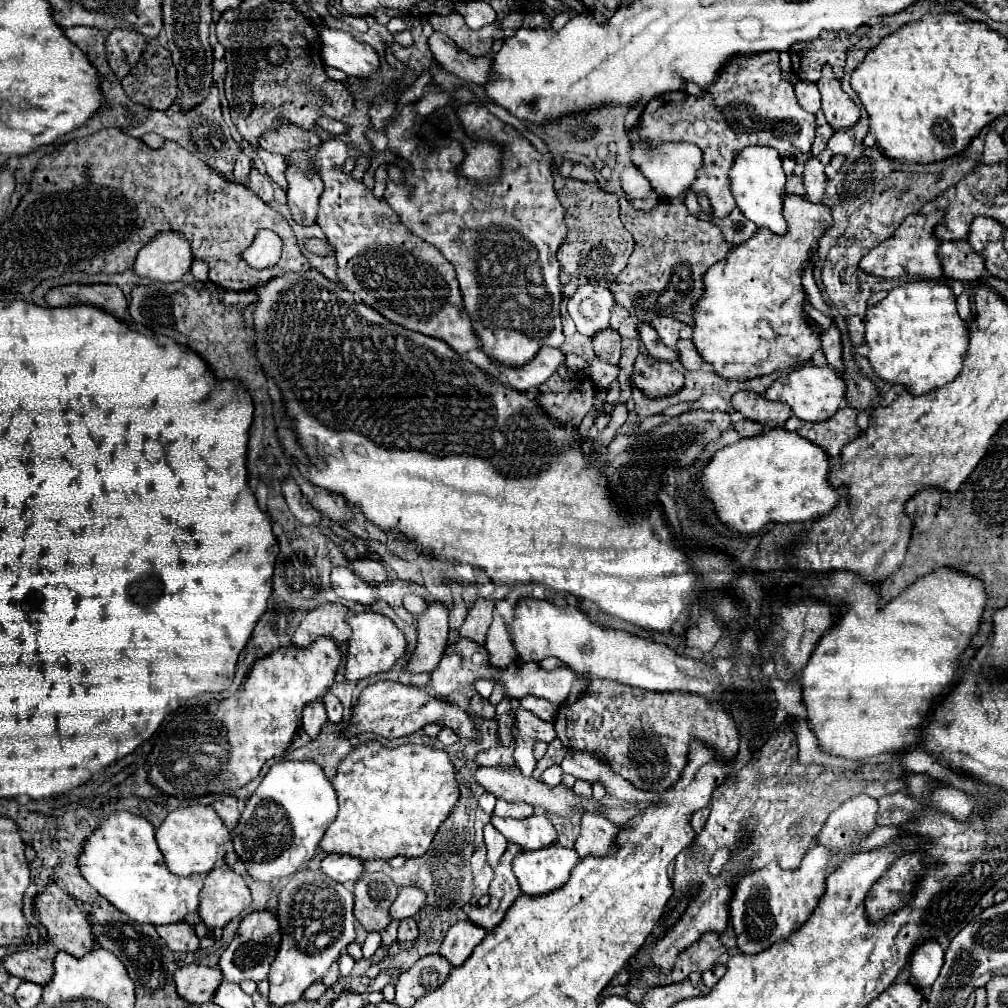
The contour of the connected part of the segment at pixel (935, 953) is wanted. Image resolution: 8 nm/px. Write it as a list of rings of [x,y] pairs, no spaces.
[[[924,942],[910,956],[910,972],[912,972],[910,980],[920,988],[932,986],[936,982],[936,976],[940,974],[942,964],[944,964],[942,946],[938,942]]]

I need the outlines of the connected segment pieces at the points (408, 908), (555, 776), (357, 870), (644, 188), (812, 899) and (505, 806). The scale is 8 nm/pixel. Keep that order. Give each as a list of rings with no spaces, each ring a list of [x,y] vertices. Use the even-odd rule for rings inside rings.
[[[400,888],[398,898],[390,908],[390,916],[392,920],[410,918],[420,910],[422,904],[424,904],[424,892],[420,892],[418,888]]]
[[[550,766],[550,768],[544,772],[542,780],[544,780],[544,784],[546,784],[548,788],[556,788],[556,786],[560,784],[560,780],[562,780],[562,768],[560,768],[560,766]]]
[[[330,854],[322,860],[322,872],[336,882],[356,882],[364,872],[364,862],[346,854]]]
[[[628,166],[622,170],[622,176],[620,176],[620,182],[622,182],[622,192],[630,198],[630,200],[636,200],[636,198],[646,198],[648,194],[652,194],[652,186],[648,180],[644,180],[644,174],[640,174],[636,168]]]
[[[818,844],[804,856],[802,864],[796,870],[782,870],[780,864],[772,862],[764,868],[758,868],[756,872],[748,872],[748,876],[738,878],[728,908],[738,948],[744,954],[758,954],[770,948],[776,940],[790,936],[808,920],[808,916],[812,916],[826,888],[828,860],[830,860],[828,848]]]
[[[496,800],[496,808],[494,808],[494,816],[502,816],[502,818],[528,818],[534,814],[534,808],[528,804],[512,804],[512,802],[504,802],[504,800]]]

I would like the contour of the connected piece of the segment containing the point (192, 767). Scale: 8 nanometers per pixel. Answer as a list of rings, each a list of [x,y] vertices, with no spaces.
[[[316,638],[308,648],[280,648],[266,658],[260,658],[250,670],[244,688],[230,700],[190,700],[178,712],[170,714],[158,730],[154,748],[148,754],[148,782],[174,798],[198,798],[222,790],[242,788],[254,780],[262,766],[276,756],[284,756],[286,748],[294,740],[302,720],[304,704],[322,698],[334,682],[336,668],[340,664],[340,650],[332,638]]]

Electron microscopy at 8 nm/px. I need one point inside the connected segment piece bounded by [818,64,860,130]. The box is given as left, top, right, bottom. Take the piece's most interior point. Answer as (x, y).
(840, 111)

